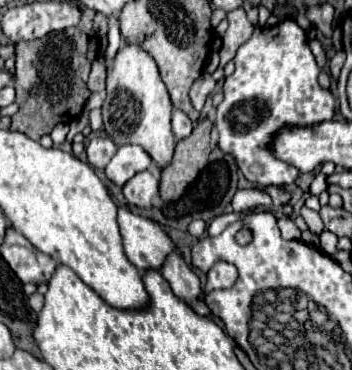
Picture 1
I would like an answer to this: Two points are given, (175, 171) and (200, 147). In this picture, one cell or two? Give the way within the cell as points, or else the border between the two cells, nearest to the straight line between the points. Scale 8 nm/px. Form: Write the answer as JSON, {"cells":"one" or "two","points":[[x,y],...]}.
{"cells":"one","points":[[189,161]]}

